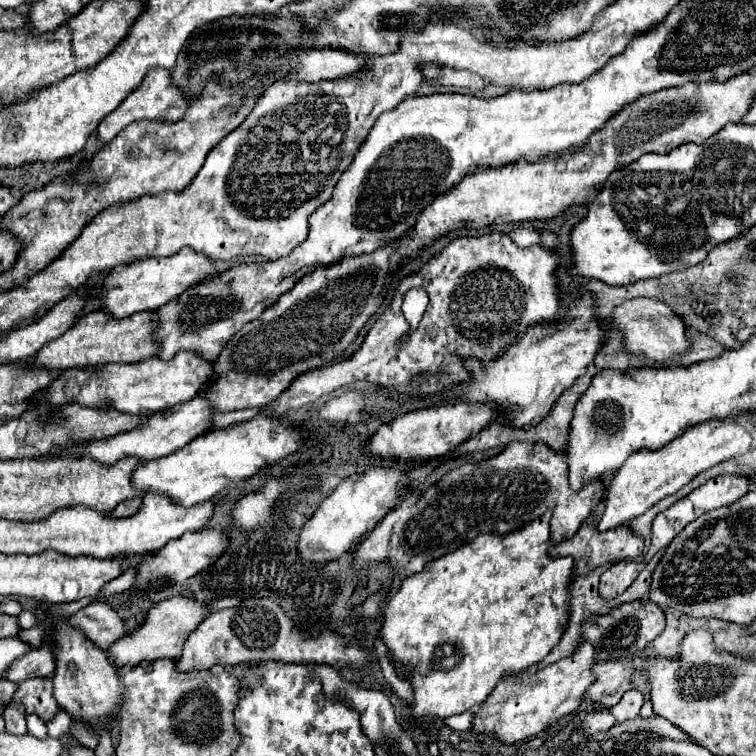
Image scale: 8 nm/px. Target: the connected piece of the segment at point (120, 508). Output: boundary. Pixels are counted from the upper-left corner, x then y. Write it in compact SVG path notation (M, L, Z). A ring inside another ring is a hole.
M134 497L134 499L122 501L120 505L116 505L116 509L110 515L112 517L130 517L140 509L140 505L142 505L142 497Z

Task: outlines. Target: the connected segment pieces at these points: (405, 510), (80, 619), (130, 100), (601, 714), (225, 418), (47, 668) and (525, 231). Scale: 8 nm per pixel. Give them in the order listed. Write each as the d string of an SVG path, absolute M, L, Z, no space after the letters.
M542 441L510 443L500 455L492 459L486 459L480 463L464 463L456 471L450 471L440 483L436 483L436 487L430 487L424 493L420 493L420 499L418 499L418 493L404 497L400 507L390 511L360 543L360 547L356 549L354 567L360 571L360 569L376 567L380 561L388 559L396 573L404 571L408 575L414 575L422 571L426 563L458 549L460 545L472 541L480 533L514 531L518 527L524 527L524 517L526 517L526 523L530 523L538 519L542 513L546 513L548 509L552 509L552 525L550 525L552 541L554 545L558 545L570 539L586 521L586 517L592 513L592 509L598 505L604 491L602 483L604 483L602 479L596 479L596 481L590 481L588 485L582 485L580 491L572 491L568 483L568 465L566 465L564 451L554 451Z
M90 603L70 617L72 625L82 629L104 653L110 651L110 645L120 637L130 635L126 629L126 621L118 617L118 613L108 603Z
M152 69L152 73L148 73L148 77L144 77L140 89L134 89L122 103L118 109L114 109L108 117L104 117L104 121L98 125L98 139L102 143L112 141L126 125L134 123L134 121L180 121L180 117L184 117L188 109L188 103L184 101L184 97L180 97L180 89L176 89L172 85L172 75L168 69Z
M606 709L606 711L592 711L592 713L588 713L578 727L586 729L588 735L594 735L598 731L608 731L614 723L616 723L616 717Z
M255 407L229 413L216 413L212 423L212 430L250 420L256 416L259 411L260 409Z
M48 645L32 649L12 669L8 669L8 681L24 681L30 677L48 677L54 673L54 653Z
M516 227L510 231L510 239L518 245L518 247L530 247L540 243L540 235L536 235L534 229L528 227Z

